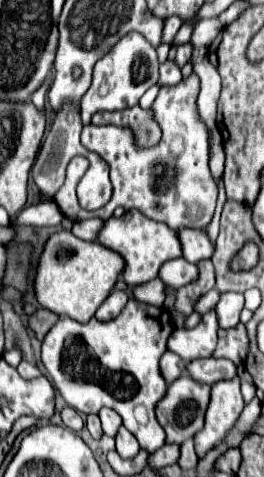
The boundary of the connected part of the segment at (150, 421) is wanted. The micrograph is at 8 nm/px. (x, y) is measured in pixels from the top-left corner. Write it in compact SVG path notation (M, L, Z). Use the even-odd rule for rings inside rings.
M131 298L113 322L97 322L97 318L91 318L87 324L81 324L63 316L45 336L41 360L69 406L83 414L97 414L103 406L113 408L123 418L125 428L137 438L139 446L153 454L165 444L165 432L155 418L155 406L167 394L159 360L167 350L171 332L169 312Z

